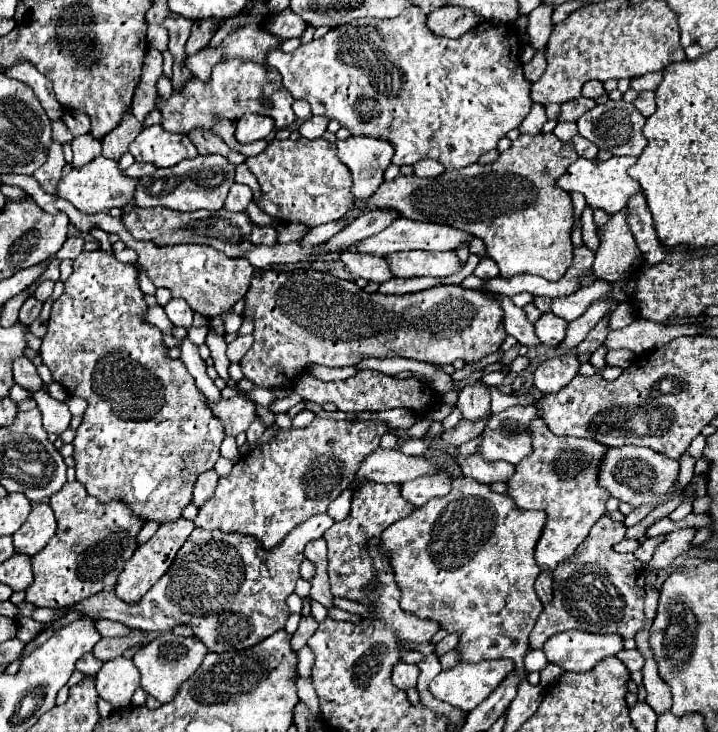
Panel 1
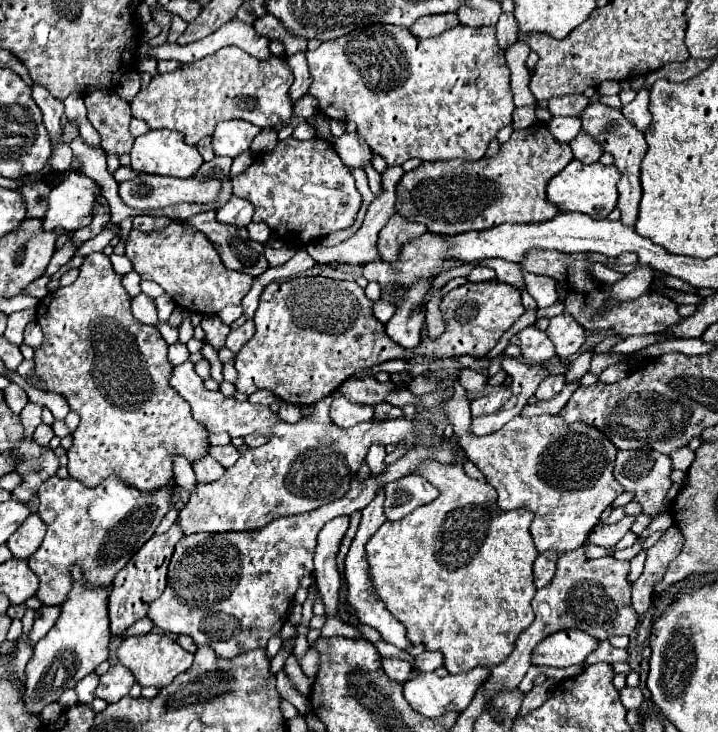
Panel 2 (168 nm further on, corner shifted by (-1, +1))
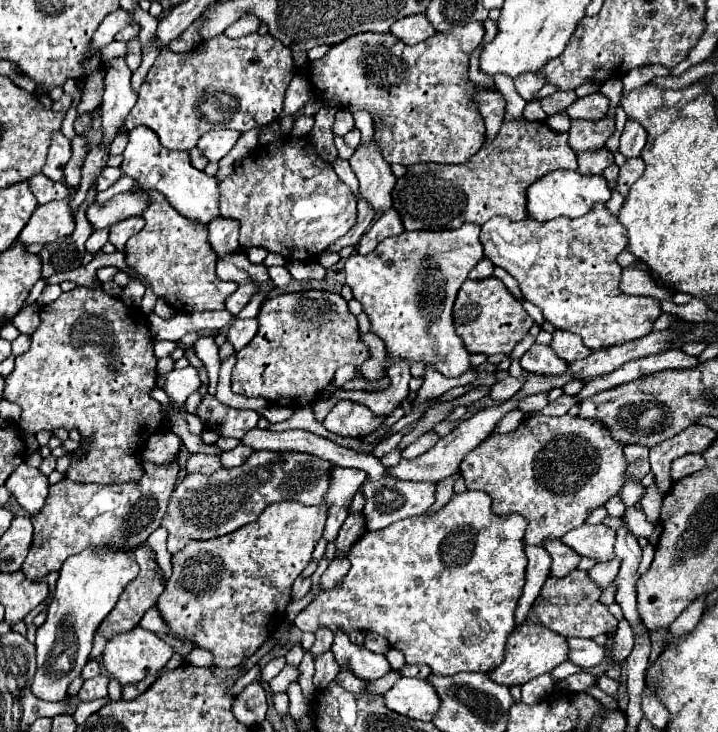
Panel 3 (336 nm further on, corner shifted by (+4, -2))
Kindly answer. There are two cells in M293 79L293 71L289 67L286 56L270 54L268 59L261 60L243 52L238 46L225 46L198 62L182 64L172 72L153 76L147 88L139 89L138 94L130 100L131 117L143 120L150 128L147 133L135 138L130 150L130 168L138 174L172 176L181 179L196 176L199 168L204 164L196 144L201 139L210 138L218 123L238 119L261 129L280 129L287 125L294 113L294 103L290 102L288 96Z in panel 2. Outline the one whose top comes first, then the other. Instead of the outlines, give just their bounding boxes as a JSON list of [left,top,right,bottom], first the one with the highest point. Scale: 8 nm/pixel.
[[130,46,294,145],[130,129,204,179]]

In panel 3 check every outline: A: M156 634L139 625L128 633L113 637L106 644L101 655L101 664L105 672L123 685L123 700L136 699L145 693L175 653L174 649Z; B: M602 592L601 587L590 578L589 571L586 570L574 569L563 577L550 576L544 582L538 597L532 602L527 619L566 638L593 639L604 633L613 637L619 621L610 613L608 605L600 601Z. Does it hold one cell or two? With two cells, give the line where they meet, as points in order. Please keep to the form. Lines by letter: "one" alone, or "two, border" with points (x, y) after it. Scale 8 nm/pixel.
A: two, border (156, 676), (149, 675), (138, 682), (123, 686)
B: one

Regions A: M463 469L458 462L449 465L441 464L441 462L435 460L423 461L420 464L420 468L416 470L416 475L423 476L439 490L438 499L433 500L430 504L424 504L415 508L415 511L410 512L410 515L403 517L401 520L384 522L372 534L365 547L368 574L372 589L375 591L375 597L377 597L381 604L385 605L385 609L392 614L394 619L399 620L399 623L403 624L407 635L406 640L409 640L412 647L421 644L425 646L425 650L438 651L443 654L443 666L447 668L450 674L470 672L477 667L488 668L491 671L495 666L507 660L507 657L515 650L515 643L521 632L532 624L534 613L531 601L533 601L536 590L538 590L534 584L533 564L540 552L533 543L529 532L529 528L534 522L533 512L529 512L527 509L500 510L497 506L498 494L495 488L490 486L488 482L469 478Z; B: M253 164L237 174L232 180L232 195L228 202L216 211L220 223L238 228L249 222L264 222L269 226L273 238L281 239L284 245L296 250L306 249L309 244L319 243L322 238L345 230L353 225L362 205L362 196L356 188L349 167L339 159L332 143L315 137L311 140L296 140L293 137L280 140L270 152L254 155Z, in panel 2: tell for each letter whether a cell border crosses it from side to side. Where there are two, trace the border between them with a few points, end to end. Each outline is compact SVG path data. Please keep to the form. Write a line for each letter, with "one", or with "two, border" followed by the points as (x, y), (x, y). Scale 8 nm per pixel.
A: one
B: two, border (232, 195), (234, 194), (242, 199), (246, 199), (252, 205), (252, 220)

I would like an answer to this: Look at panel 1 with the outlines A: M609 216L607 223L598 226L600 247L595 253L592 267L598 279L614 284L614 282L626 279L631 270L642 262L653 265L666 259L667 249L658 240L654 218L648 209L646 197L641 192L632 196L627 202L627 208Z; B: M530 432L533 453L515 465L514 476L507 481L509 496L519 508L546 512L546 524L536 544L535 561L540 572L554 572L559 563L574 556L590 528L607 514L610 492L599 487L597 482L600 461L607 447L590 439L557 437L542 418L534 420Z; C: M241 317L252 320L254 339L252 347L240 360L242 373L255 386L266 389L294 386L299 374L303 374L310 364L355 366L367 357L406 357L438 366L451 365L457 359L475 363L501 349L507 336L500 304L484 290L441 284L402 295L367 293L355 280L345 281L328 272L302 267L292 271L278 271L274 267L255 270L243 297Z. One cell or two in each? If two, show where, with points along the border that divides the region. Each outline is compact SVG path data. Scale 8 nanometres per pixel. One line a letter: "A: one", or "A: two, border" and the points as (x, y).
A: two, border (627, 208), (626, 223), (644, 261)
B: one
C: one

